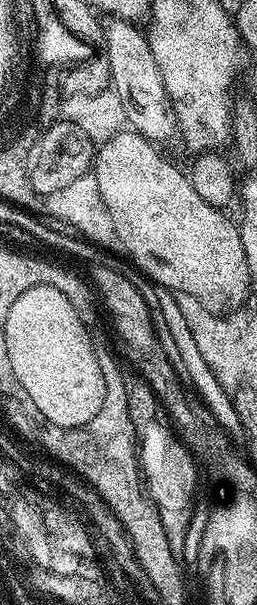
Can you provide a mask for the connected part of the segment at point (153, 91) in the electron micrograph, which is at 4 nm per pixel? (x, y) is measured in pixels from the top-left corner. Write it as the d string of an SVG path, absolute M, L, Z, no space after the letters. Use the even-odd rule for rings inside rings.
M108 16L103 21L102 52L106 56L108 69L112 72L114 92L125 104L126 124L147 141L160 143L159 141L165 140L170 133L174 134L177 126L171 101L165 91L165 83L161 79L161 71L157 67L157 59L153 59L146 32L137 26L138 24L124 21L122 17Z

